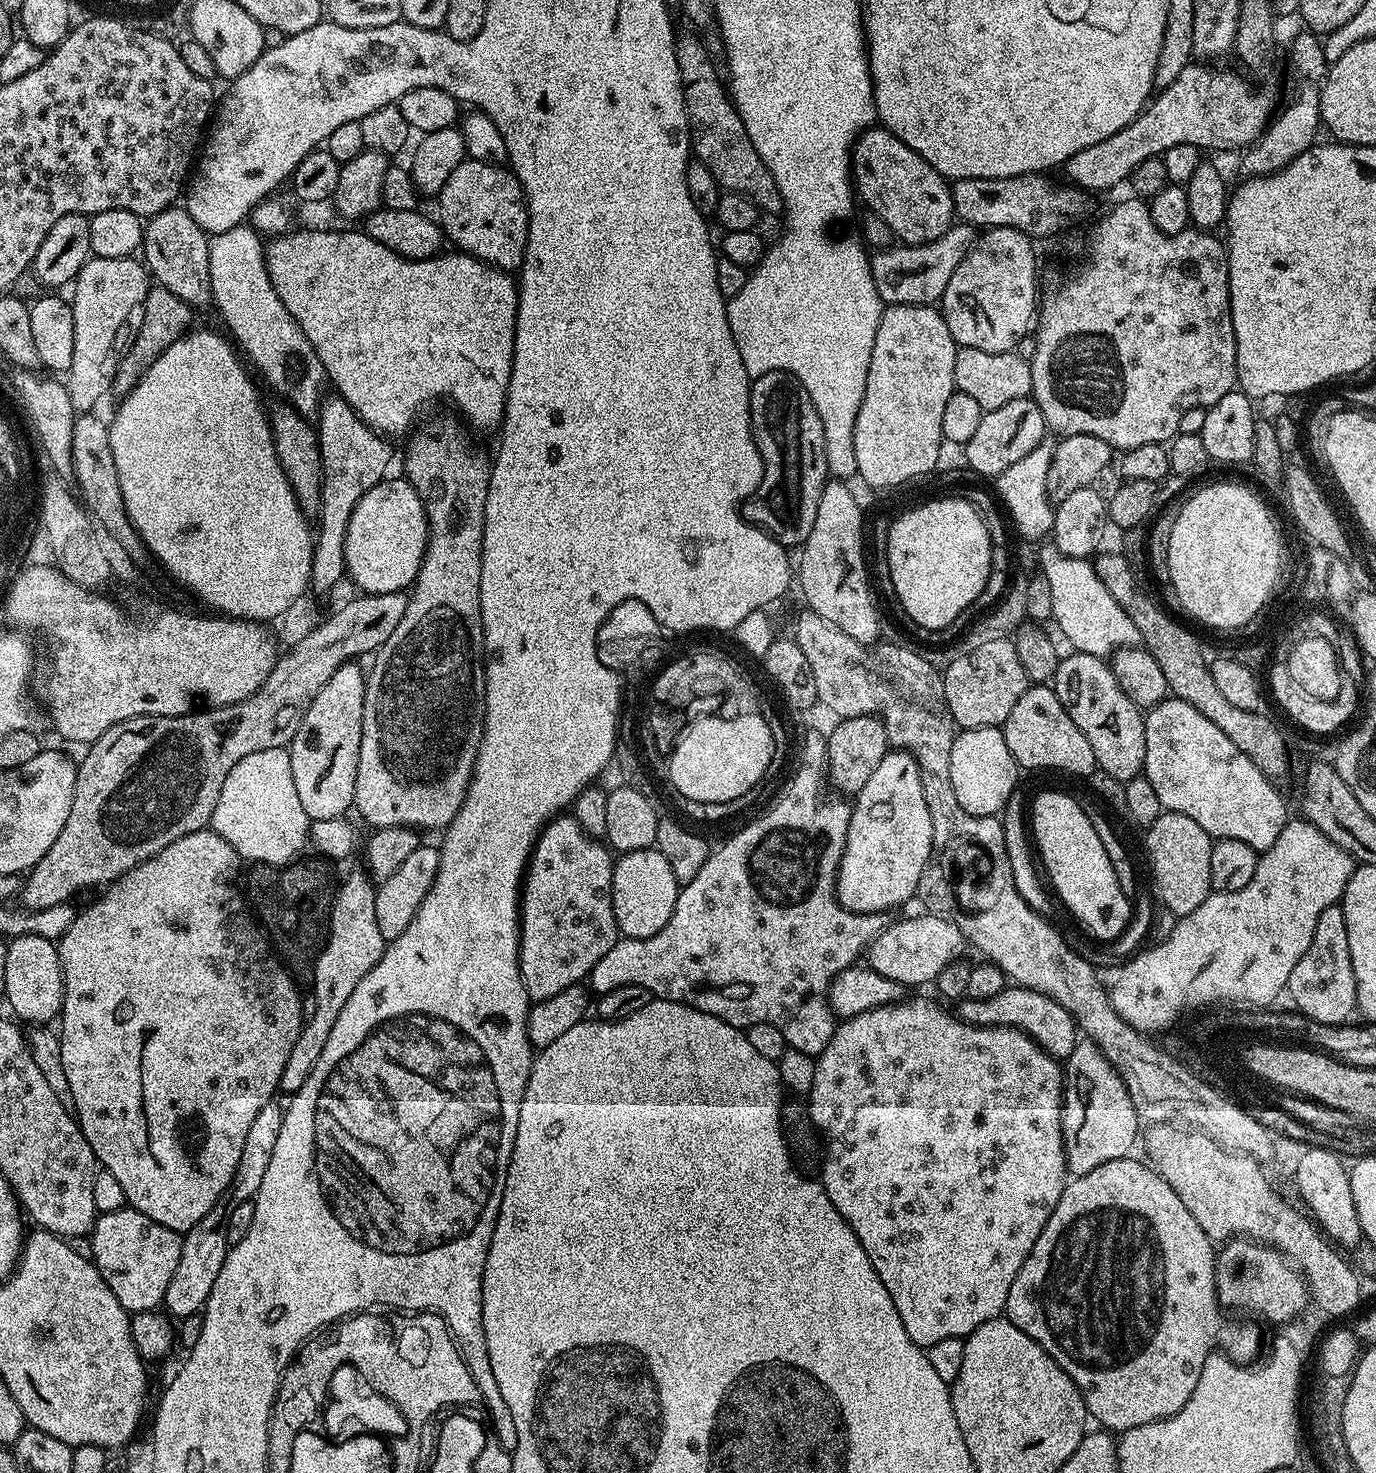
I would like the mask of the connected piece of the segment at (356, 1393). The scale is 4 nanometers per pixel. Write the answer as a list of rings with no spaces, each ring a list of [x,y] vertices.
[[[343,1364],[334,1370],[334,1378],[330,1378],[322,1413],[322,1428],[327,1439],[338,1441],[358,1438],[363,1433],[405,1433],[408,1431],[408,1423],[394,1402],[378,1394],[371,1380],[367,1380],[354,1365]]]

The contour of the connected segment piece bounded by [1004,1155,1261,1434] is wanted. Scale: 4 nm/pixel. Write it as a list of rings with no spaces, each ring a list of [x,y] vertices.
[[[1126,1155],[1120,1160],[1106,1162],[1106,1166],[1098,1166],[1098,1170],[1090,1170],[1090,1174],[1082,1174],[1081,1176],[1069,1179],[1067,1183],[1065,1183],[1064,1189],[1062,1190],[1062,1198],[1058,1198],[1058,1206],[1054,1206],[1054,1214],[1050,1214],[1050,1218],[1046,1222],[1042,1234],[1038,1234],[1038,1242],[1034,1242],[1034,1250],[1030,1250],[1026,1262],[1022,1262],[1022,1270],[1018,1270],[1018,1278],[1014,1278],[1014,1286],[1010,1286],[1010,1294],[1006,1298],[1006,1306],[1004,1307],[1006,1319],[1010,1322],[1014,1322],[1014,1326],[1018,1326],[1018,1330],[1030,1334],[1030,1338],[1034,1338],[1034,1342],[1038,1342],[1042,1346],[1042,1350],[1046,1350],[1046,1354],[1050,1354],[1050,1358],[1054,1358],[1058,1362],[1058,1366],[1062,1366],[1062,1370],[1066,1370],[1066,1374],[1070,1374],[1070,1378],[1075,1382],[1078,1386],[1078,1390],[1082,1394],[1084,1405],[1088,1408],[1089,1417],[1091,1417],[1093,1421],[1097,1420],[1097,1422],[1100,1423],[1097,1425],[1099,1425],[1101,1429],[1113,1434],[1128,1432],[1131,1428],[1146,1426],[1155,1420],[1165,1420],[1174,1414],[1178,1414],[1178,1410],[1182,1410],[1182,1406],[1186,1406],[1190,1394],[1194,1394],[1194,1386],[1198,1386],[1198,1374],[1202,1374],[1202,1366],[1206,1362],[1208,1355],[1210,1355],[1215,1348],[1219,1349],[1223,1355],[1230,1357],[1235,1364],[1251,1365],[1253,1361],[1261,1355],[1261,1325],[1259,1323],[1240,1322],[1244,1324],[1231,1324],[1230,1321],[1224,1320],[1225,1313],[1221,1309],[1219,1298],[1216,1297],[1216,1258],[1218,1252],[1214,1247],[1214,1242],[1204,1233],[1202,1226],[1198,1226],[1198,1222],[1194,1222],[1194,1214],[1190,1214],[1190,1210],[1186,1210],[1186,1206],[1182,1206],[1182,1198],[1178,1198],[1178,1194],[1174,1194],[1170,1182],[1166,1182],[1162,1179],[1162,1177],[1157,1174],[1155,1168],[1149,1166],[1143,1159],[1141,1159],[1142,1161],[1132,1159],[1133,1157],[1131,1155]]]

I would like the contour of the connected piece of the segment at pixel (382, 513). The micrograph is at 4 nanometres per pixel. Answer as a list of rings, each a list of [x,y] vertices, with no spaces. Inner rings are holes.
[[[385,478],[378,486],[362,494],[358,506],[354,506],[354,514],[350,514],[350,526],[346,530],[347,579],[352,579],[360,587],[357,589],[369,596],[411,589],[428,548],[428,519],[414,486],[404,478],[392,479]]]

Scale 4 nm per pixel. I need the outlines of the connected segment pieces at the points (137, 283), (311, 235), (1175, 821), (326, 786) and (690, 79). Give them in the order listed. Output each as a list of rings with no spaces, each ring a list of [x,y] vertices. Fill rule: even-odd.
[[[92,256],[76,275],[70,295],[74,314],[74,359],[66,373],[66,387],[77,413],[93,411],[97,407],[95,404],[113,391],[119,363],[130,351],[142,326],[143,306],[149,287],[150,273],[147,267],[132,256]]]
[[[289,230],[269,239],[264,254],[270,282],[280,296],[283,306],[300,324],[310,345],[314,348],[324,367],[324,375],[333,384],[335,391],[349,404],[356,413],[370,425],[375,432],[385,438],[400,436],[403,432],[413,431],[412,423],[420,416],[420,411],[435,400],[449,400],[462,415],[469,429],[477,428],[488,432],[491,428],[499,429],[504,423],[504,403],[510,386],[512,373],[512,355],[514,354],[514,334],[516,333],[516,315],[520,290],[515,279],[512,280],[503,268],[493,268],[476,256],[459,250],[445,251],[425,260],[407,260],[394,250],[386,250],[382,242],[374,242],[363,230],[356,232],[296,232]]]
[[[1161,811],[1160,817],[1154,823],[1147,825],[1146,832],[1148,837],[1145,838],[1144,844],[1148,847],[1148,860],[1152,863],[1152,876],[1156,879],[1156,892],[1160,895],[1159,903],[1165,908],[1169,908],[1178,918],[1190,914],[1194,910],[1198,910],[1198,906],[1202,906],[1202,902],[1206,902],[1209,892],[1212,891],[1212,883],[1210,882],[1210,850],[1214,843],[1213,837],[1206,834],[1206,830],[1202,830],[1202,826],[1198,826],[1198,822],[1186,818],[1186,814],[1178,814],[1177,812]]]
[[[349,662],[334,670],[330,682],[326,682],[326,686],[318,690],[318,698],[310,702],[310,710],[306,710],[306,718],[302,718],[302,726],[298,726],[298,734],[294,734],[292,743],[287,747],[290,770],[294,774],[294,787],[298,789],[302,810],[306,810],[309,821],[338,818],[352,808],[358,774],[358,754],[362,742],[362,710],[366,687],[365,669],[360,669],[358,665],[359,663]]]
[[[677,35],[676,57],[678,72],[682,74],[682,98],[688,119],[688,137],[692,139],[691,155],[709,168],[710,174],[714,174],[724,192],[742,194],[758,210],[783,209],[778,182],[774,182],[774,174],[766,170],[766,162],[758,158],[758,150],[754,150],[754,142],[750,142],[750,134],[746,134],[746,126],[736,113],[729,89],[722,79],[722,72],[720,76],[707,46],[696,36]]]

